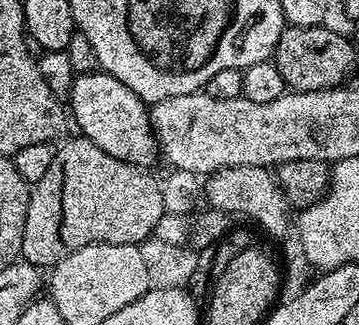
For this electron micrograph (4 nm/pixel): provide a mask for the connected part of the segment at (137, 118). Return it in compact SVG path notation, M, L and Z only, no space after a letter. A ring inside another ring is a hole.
M102 71L80 73L75 78L69 94L69 113L79 124L78 132L88 137L101 151L113 155L130 165L151 167L157 161L155 130L151 128L151 115L148 106L125 83L113 79L113 75Z

